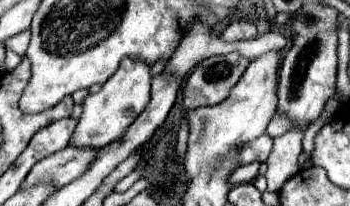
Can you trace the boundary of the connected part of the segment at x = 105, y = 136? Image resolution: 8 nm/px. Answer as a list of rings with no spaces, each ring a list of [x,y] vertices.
[[[124,59],[118,67],[118,71],[102,85],[102,89],[94,95],[88,95],[82,103],[82,115],[78,119],[78,125],[72,133],[70,145],[72,147],[90,147],[100,149],[114,139],[122,137],[126,129],[134,123],[134,119],[144,111],[146,103],[150,101],[150,67],[140,61]]]

